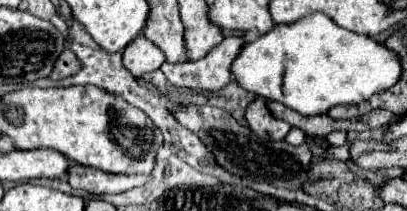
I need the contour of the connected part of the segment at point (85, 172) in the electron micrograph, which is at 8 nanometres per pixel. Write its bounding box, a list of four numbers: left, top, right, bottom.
[66,165,150,195]

